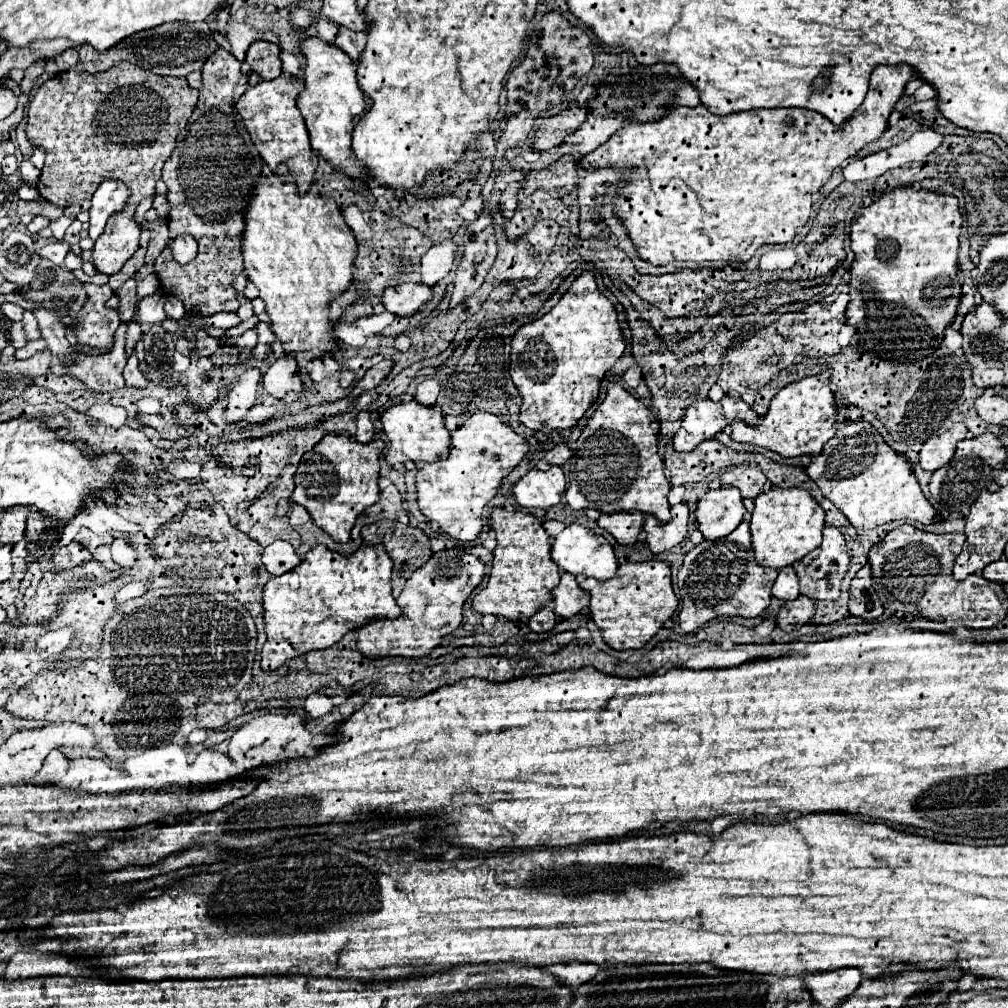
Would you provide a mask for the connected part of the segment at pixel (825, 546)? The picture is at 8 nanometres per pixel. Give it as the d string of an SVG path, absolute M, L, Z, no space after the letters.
M825 526L821 546L817 546L813 552L809 552L805 558L801 558L801 562L793 564L793 568L799 576L799 588L801 588L803 596L817 598L817 600L837 600L841 580L849 568L849 554L845 548L845 538L841 536L839 528Z

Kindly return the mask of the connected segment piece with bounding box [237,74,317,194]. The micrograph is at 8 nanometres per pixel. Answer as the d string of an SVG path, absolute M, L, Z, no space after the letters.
M287 74L277 76L275 80L261 80L253 88L247 88L247 92L237 102L237 112L243 118L243 124L259 150L261 158L267 162L267 166L275 172L281 162L289 166L289 172L293 176L293 182L297 184L299 192L305 194L309 190L309 184L313 182L313 174L317 170L317 154L311 148L307 126L303 122L301 112L295 106L295 100L299 96L299 90L303 88L303 82L297 78L291 78Z

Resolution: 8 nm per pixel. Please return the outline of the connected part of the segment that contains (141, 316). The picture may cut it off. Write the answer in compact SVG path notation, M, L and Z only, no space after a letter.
M155 292L153 296L147 296L141 302L133 322L137 322L137 324L141 324L141 320L151 320L151 324L163 322L167 318L167 314L163 310L163 302L165 302L165 294L163 292Z

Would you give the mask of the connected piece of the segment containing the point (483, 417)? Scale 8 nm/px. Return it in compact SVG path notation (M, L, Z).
M475 412L463 426L451 430L449 456L421 464L417 470L417 502L427 520L439 524L455 540L471 542L479 536L483 506L497 494L497 488L527 454L527 440L515 434L495 414Z

